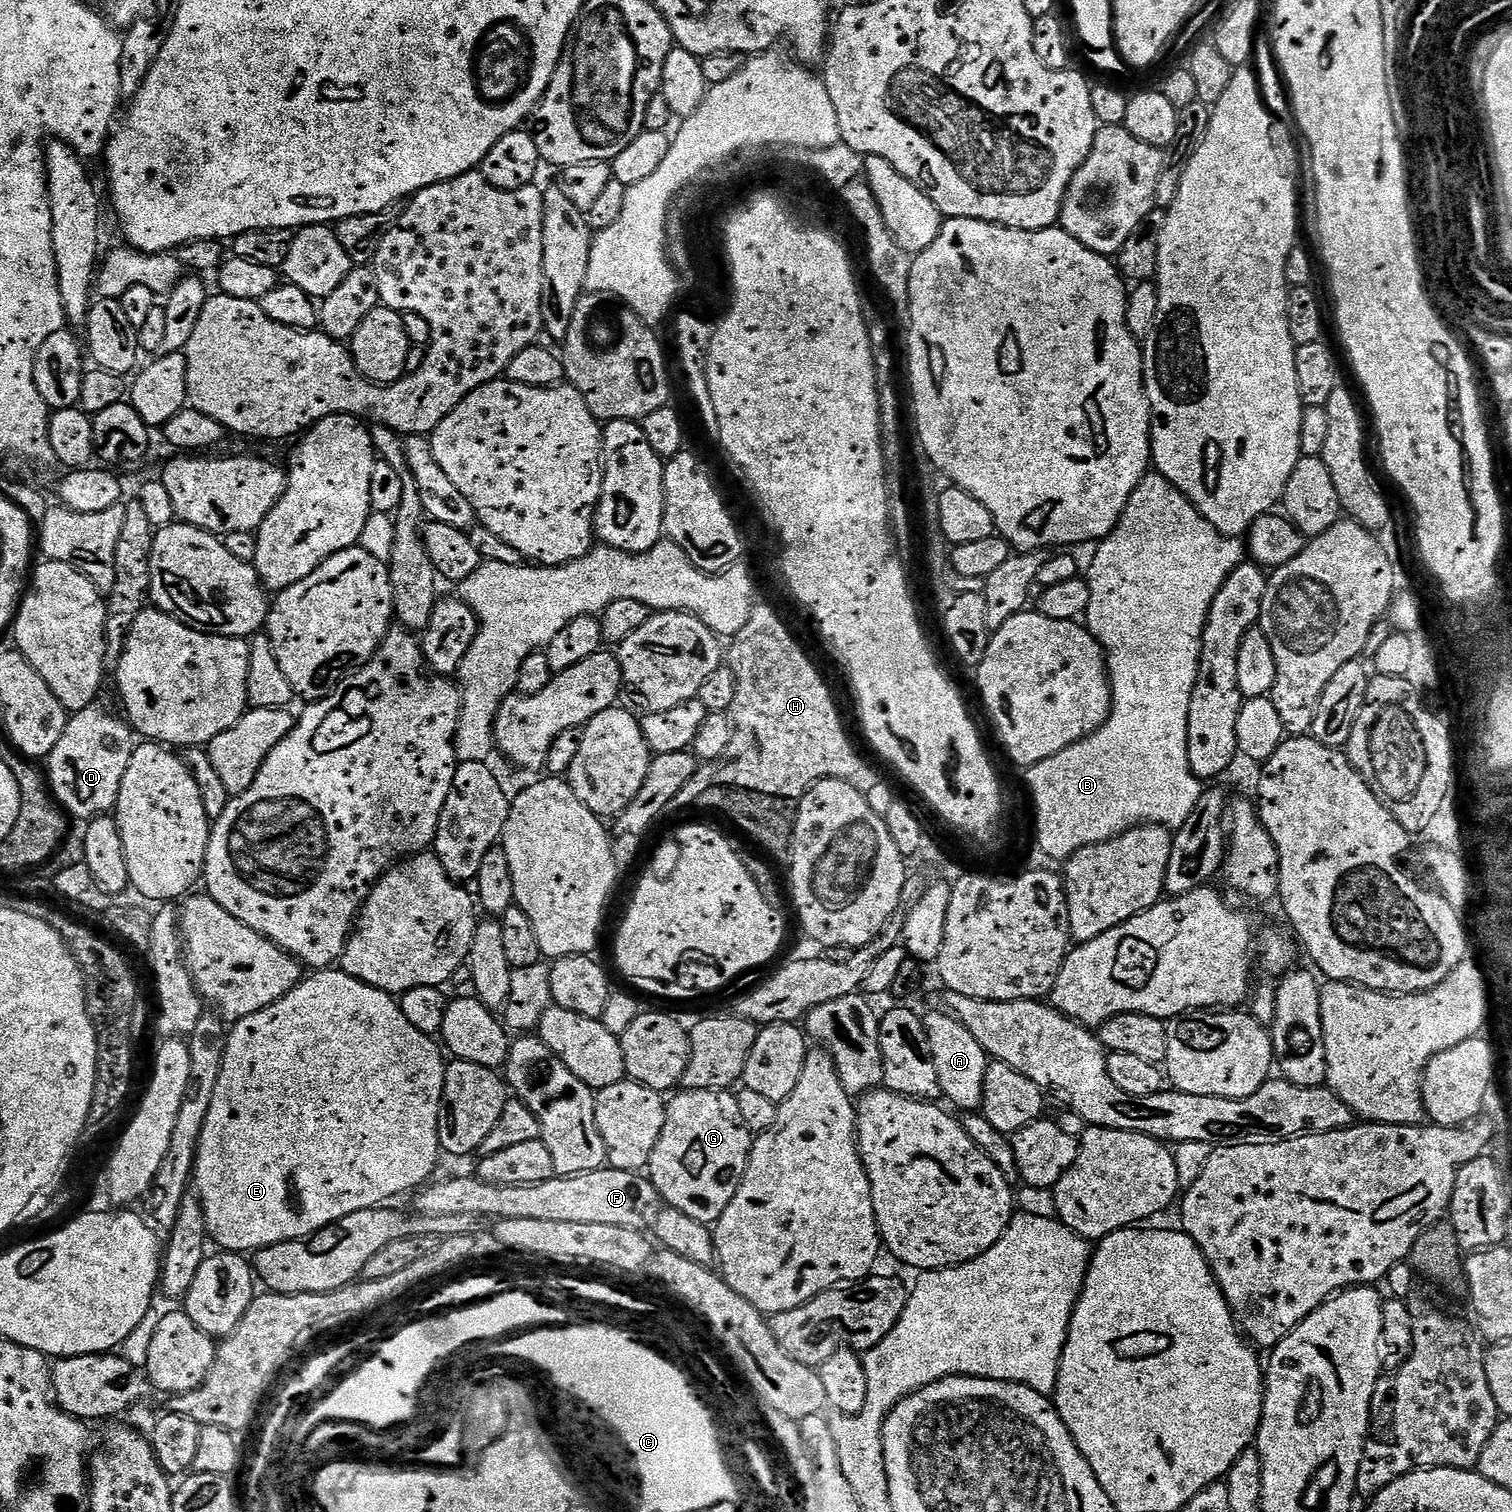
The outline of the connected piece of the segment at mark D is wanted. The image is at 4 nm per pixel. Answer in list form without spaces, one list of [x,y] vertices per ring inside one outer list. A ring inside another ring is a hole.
[[[100,707],[71,713],[66,730],[62,730],[62,738],[58,738],[58,746],[54,746],[52,753],[46,757],[46,779],[53,797],[69,817],[80,822],[115,809],[122,778],[134,751],[134,732],[127,719],[111,716]]]

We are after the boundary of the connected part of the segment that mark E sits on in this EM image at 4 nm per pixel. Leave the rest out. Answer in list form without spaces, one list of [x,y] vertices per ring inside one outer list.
[[[316,970],[308,975],[285,996],[278,998],[278,1002],[258,1010],[258,1014],[250,1014],[235,1021],[228,1034],[218,1086],[214,1086],[210,1114],[206,1114],[206,1122],[196,1147],[196,1167],[192,1169],[194,1195],[204,1212],[208,1236],[211,1243],[213,1240],[225,1252],[255,1254],[261,1248],[269,1248],[278,1242],[313,1236],[326,1225],[346,1218],[346,1214],[387,1205],[395,1201],[392,1200],[395,1196],[408,1191],[411,1193],[428,1184],[433,1179],[432,1171],[436,1163],[442,1157],[438,1118],[446,1059],[441,1045],[406,1019],[393,993],[378,990],[342,970]]]

